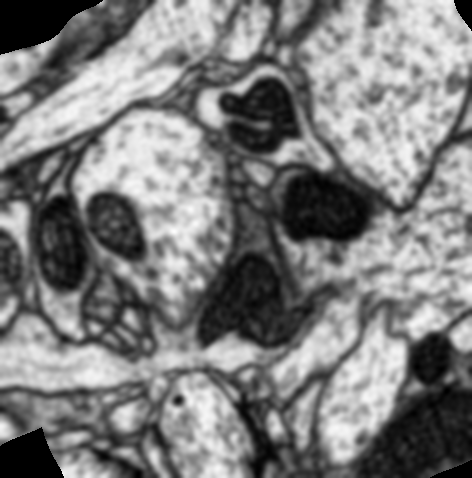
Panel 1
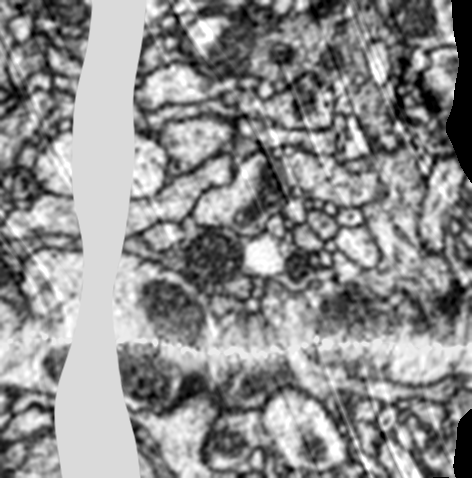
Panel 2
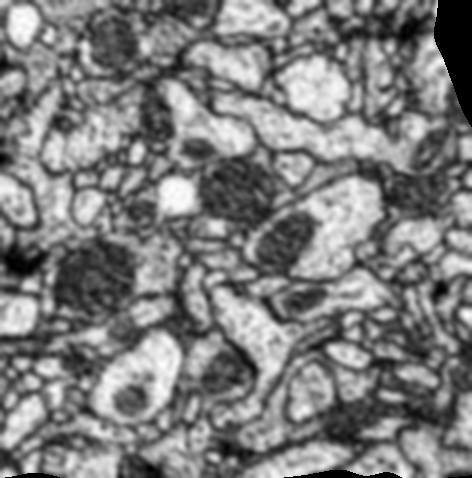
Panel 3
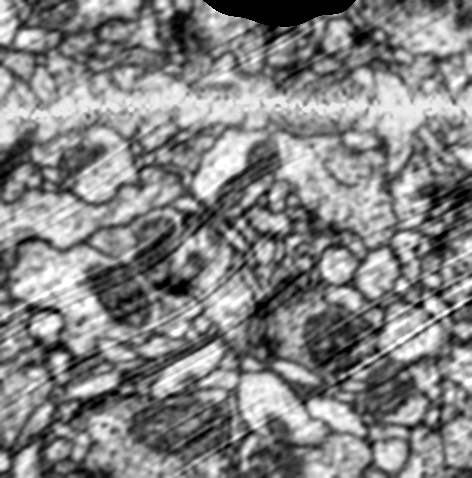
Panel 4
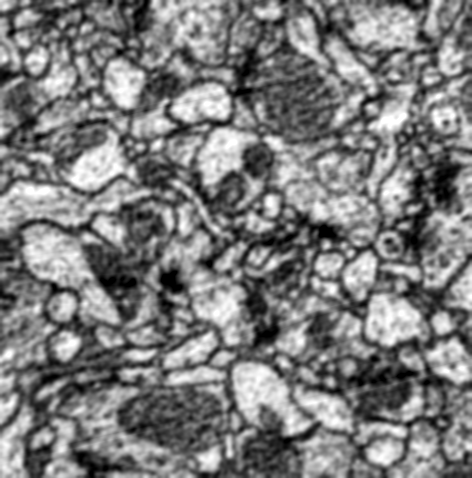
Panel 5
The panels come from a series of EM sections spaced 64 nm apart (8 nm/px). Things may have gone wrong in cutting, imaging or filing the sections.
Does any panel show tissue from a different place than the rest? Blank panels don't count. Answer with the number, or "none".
1

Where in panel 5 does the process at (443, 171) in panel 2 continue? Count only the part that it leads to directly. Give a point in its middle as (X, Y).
(358, 277)

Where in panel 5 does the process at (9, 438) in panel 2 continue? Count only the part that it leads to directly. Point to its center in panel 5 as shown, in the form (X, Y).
(41, 438)

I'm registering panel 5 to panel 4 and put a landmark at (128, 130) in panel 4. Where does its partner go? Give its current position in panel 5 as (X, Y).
(123, 121)

